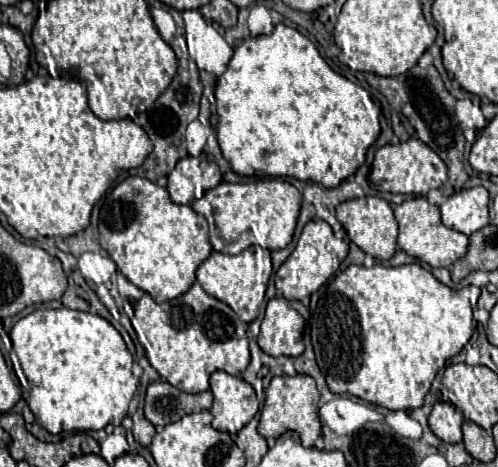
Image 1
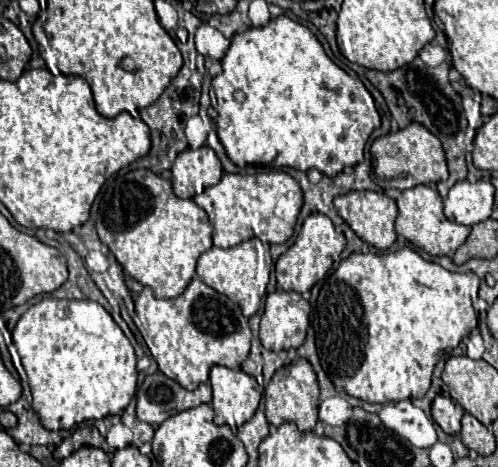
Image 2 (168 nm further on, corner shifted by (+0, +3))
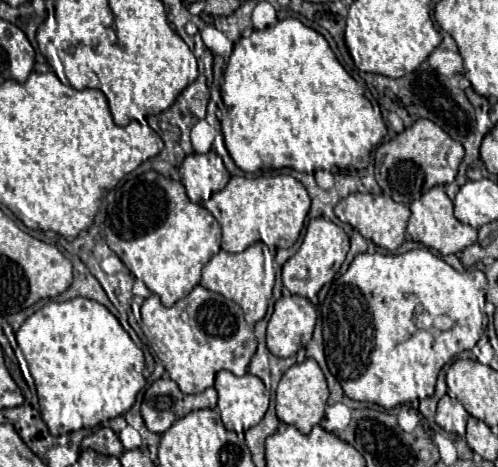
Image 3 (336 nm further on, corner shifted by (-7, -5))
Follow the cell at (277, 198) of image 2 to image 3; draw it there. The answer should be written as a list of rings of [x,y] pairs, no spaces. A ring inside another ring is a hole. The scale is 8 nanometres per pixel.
[[[291,175],[232,176],[226,188],[214,192],[204,206],[220,225],[222,250],[242,252],[260,240],[276,251],[278,248],[290,248],[298,240],[310,208],[310,196]]]

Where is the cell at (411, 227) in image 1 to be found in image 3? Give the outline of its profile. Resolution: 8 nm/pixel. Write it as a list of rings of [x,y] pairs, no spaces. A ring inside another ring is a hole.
[[[436,186],[436,188],[430,188],[428,192],[424,192],[418,200],[414,200],[410,204],[410,212],[412,212],[412,216],[408,220],[408,234],[412,236],[412,240],[426,244],[428,248],[436,248],[442,254],[462,252],[466,246],[474,244],[478,238],[476,228],[462,224],[452,214],[452,200],[446,196],[444,186]]]

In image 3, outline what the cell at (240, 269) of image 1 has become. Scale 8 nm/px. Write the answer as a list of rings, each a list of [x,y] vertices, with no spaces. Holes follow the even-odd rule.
[[[262,242],[252,244],[244,252],[230,254],[220,250],[202,270],[200,286],[222,294],[228,300],[234,300],[246,314],[246,322],[254,324],[264,318],[272,298],[272,290],[275,284],[276,271],[274,269],[275,254]]]

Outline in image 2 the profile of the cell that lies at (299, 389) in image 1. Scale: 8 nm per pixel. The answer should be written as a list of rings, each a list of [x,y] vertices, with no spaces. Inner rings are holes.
[[[303,358],[279,368],[265,388],[265,414],[269,424],[275,428],[279,428],[283,422],[295,422],[301,432],[311,432],[319,422],[317,404],[319,404],[317,376],[311,364]]]

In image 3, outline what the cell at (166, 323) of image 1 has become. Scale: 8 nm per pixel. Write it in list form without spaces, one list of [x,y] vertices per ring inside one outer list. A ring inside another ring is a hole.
[[[196,286],[170,308],[156,294],[146,298],[142,304],[142,330],[152,354],[158,356],[168,376],[184,394],[200,394],[214,386],[216,372],[220,370],[244,376],[256,352],[254,330],[246,324],[240,306],[202,286]]]

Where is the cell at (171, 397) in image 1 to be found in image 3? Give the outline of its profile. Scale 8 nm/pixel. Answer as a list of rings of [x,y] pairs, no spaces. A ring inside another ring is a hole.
[[[168,376],[152,382],[142,400],[142,418],[150,432],[162,434],[176,420],[200,408],[216,408],[216,390],[206,388],[200,394],[180,392],[176,382],[170,382]]]

